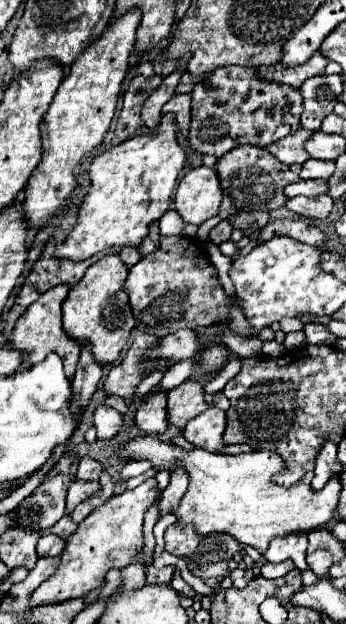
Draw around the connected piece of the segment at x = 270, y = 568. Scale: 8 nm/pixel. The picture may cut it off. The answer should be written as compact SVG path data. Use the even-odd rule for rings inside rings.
M283 561L283 563L277 563L277 565L275 563L265 563L265 565L261 565L259 575L265 577L265 579L277 579L277 577L287 575L291 569L293 569L293 561Z

